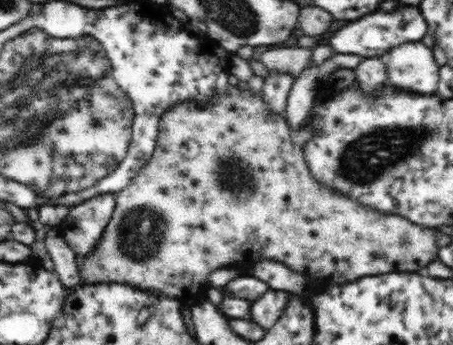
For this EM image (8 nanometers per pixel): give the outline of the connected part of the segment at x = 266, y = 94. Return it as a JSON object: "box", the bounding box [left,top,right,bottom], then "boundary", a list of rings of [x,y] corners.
{"box":[262,71,295,115],"boundary":[[[269,71],[263,85],[262,99],[266,101],[272,115],[281,115],[286,108],[288,92],[295,82],[293,74]]]}

